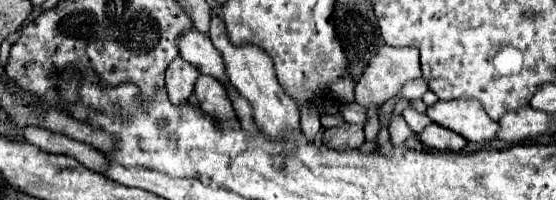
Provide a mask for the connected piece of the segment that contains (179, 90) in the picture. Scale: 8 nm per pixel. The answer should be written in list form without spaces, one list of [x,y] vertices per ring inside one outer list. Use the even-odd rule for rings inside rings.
[[[180,56],[172,60],[172,64],[166,70],[166,92],[170,102],[172,104],[188,102],[198,76],[200,72],[192,64],[184,62]]]

